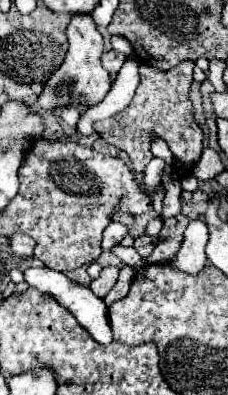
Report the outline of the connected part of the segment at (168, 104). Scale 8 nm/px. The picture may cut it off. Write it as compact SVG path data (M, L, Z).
M189 60L181 62L179 66L175 66L167 72L141 64L139 66L141 82L139 82L139 88L135 90L131 106L127 106L123 112L119 112L103 122L93 124L95 132L107 144L127 152L127 156L133 162L135 172L143 172L145 166L149 164L149 160L153 158L153 154L151 154L153 138L165 140L169 150L173 152L173 158L175 158L173 174L183 178L193 172L195 160L199 160L201 150L203 150L203 130L199 128L199 124L193 118L193 102L189 98L189 90L191 90L191 82L193 82L193 68L195 68L195 64Z

